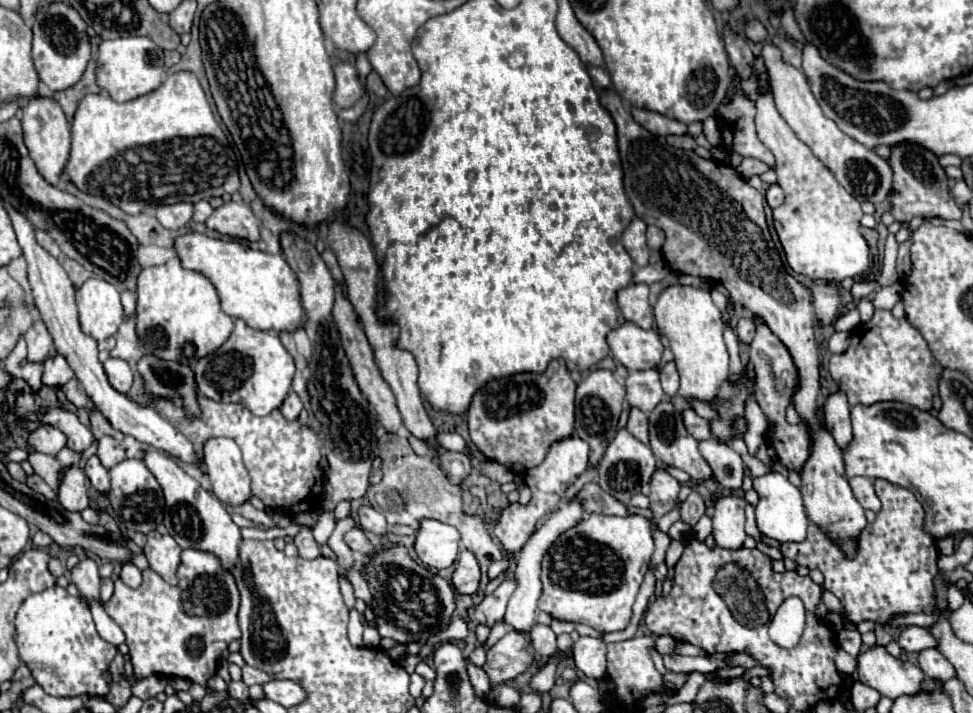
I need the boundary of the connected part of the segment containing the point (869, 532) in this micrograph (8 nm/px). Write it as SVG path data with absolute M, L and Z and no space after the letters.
M884 479L874 481L882 509L876 519L860 533L860 551L856 559L846 559L838 545L810 523L808 537L802 543L782 543L782 555L808 569L818 569L824 575L824 587L832 591L844 605L846 619L862 623L872 619L884 625L894 613L934 611L934 577L938 575L938 547L924 531L924 509L906 487L892 485Z

